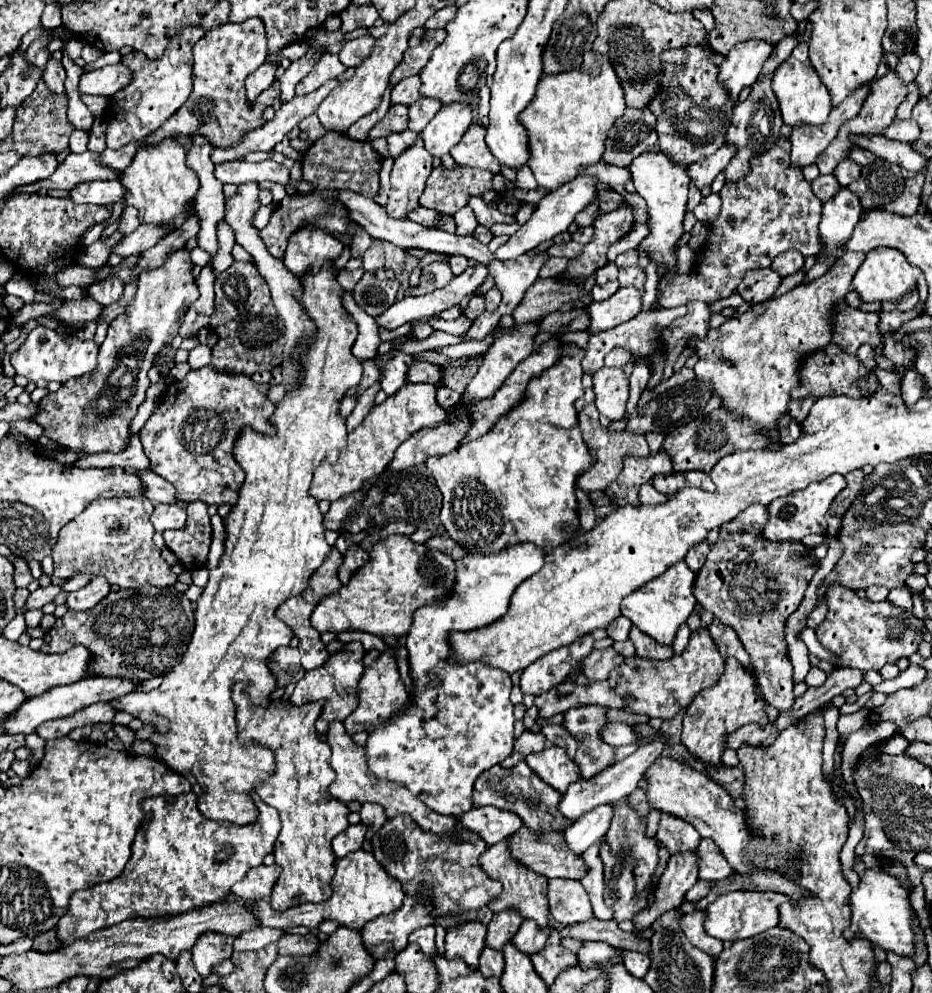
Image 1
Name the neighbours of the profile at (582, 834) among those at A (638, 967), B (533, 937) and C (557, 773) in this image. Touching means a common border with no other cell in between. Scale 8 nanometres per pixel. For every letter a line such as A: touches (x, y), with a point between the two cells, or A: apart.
A: apart
B: apart
C: apart

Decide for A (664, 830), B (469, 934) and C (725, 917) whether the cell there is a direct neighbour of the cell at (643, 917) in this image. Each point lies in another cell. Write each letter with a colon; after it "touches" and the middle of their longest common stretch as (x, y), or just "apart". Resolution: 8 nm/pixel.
A: touches (682, 852)
B: apart
C: apart

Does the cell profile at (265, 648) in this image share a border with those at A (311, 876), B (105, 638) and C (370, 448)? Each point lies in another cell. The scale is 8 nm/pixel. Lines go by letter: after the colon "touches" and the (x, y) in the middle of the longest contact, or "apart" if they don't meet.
A: touches (250, 742)
B: touches (187, 646)
C: touches (320, 464)

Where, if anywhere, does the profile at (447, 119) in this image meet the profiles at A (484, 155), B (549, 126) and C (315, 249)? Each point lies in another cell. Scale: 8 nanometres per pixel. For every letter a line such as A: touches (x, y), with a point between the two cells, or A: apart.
A: touches (461, 137)
B: apart
C: apart

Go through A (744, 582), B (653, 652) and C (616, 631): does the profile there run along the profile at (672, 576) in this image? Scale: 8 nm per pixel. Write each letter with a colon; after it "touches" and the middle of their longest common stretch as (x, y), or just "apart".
A: touches (692, 590)
B: touches (650, 636)
C: touches (627, 618)

